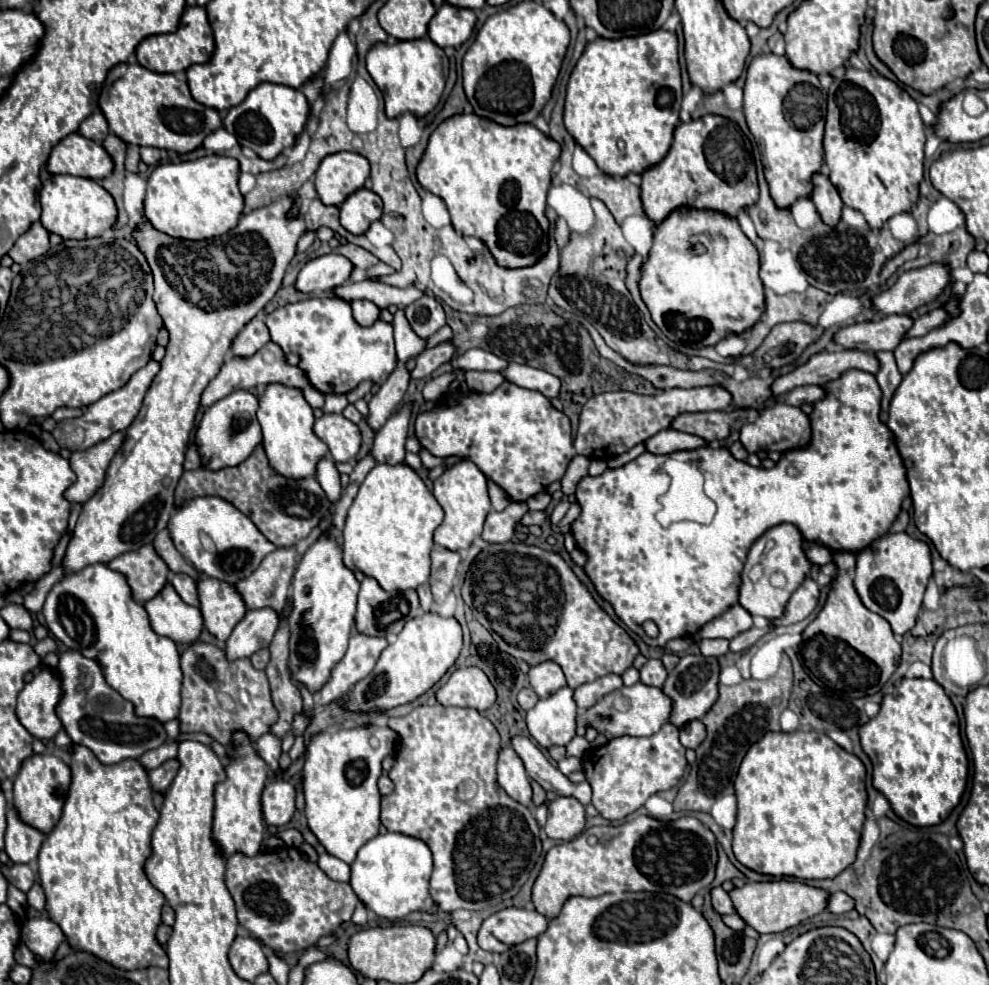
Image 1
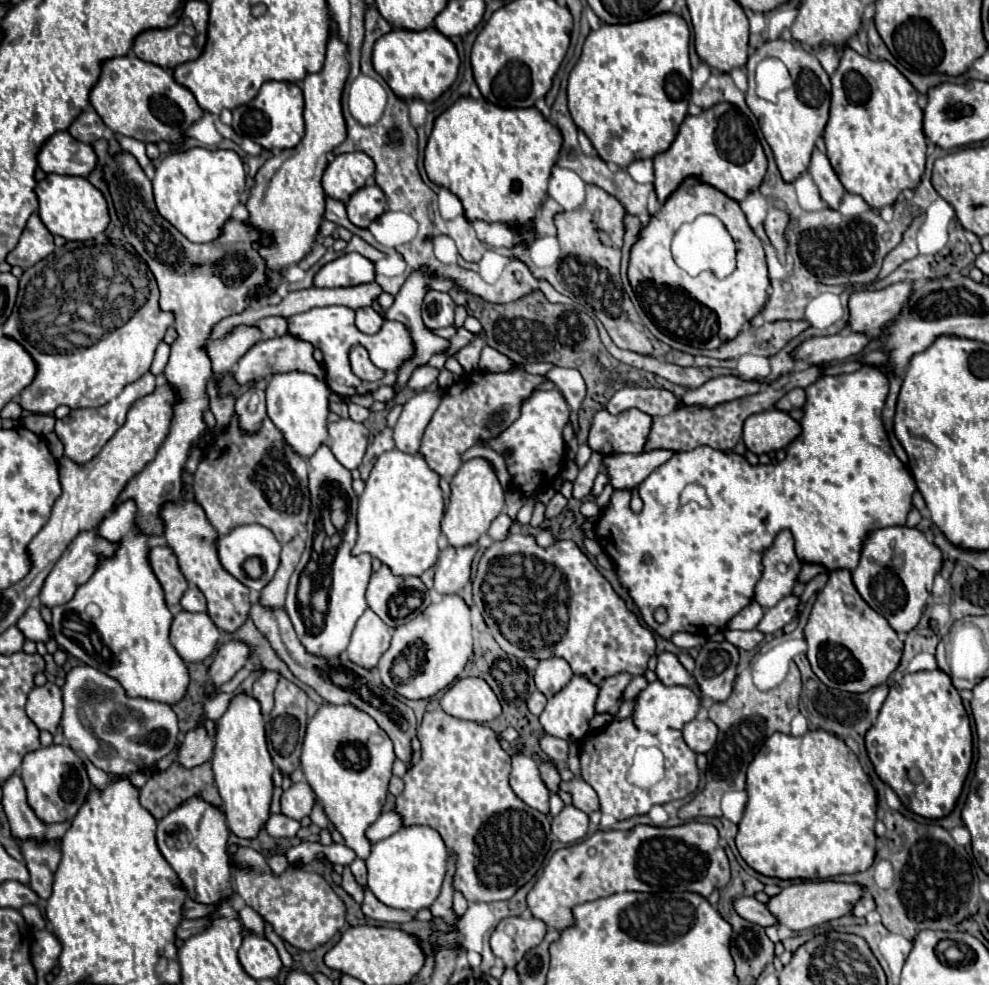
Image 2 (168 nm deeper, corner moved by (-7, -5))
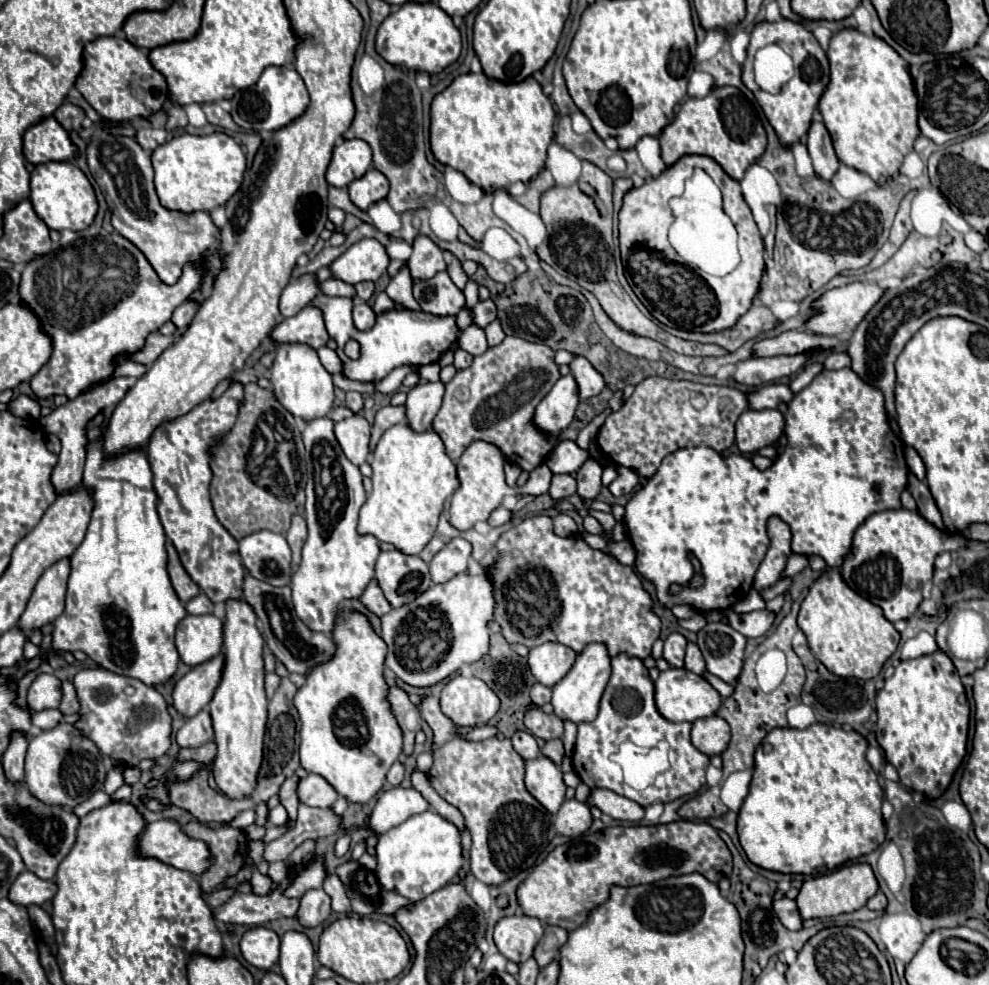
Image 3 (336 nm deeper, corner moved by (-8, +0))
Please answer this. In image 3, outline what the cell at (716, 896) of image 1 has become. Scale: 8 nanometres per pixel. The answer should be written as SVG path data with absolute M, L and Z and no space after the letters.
M789 898L775 900L773 910L785 928L789 928L789 930L801 930L803 928L803 920L799 920L799 910L795 908L795 900L789 900Z

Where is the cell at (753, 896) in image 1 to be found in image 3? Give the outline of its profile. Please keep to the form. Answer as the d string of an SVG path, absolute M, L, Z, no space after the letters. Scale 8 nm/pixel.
M851 864L851 866L837 868L829 874L805 880L801 886L801 892L797 896L797 906L799 906L803 920L839 916L839 914L863 908L867 904L867 900L871 896L875 896L877 890L879 890L879 884L877 884L877 878L875 878L871 866L869 864Z

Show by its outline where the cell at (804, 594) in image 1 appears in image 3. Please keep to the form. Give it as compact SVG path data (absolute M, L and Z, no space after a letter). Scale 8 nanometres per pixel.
M727 608L723 612L725 612L727 620L729 620L729 626L735 628L737 632L741 632L747 638L765 636L767 630L773 624L773 618L775 618L775 614L769 612L769 610L755 610L755 612L747 612L743 616L739 616L733 608Z

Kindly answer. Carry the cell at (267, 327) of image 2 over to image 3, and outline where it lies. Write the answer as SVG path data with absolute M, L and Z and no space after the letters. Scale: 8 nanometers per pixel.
M303 274L299 278L293 278L283 294L281 294L281 304L279 310L285 318L295 316L301 308L309 306L311 300L319 294L319 282L315 278L315 274Z

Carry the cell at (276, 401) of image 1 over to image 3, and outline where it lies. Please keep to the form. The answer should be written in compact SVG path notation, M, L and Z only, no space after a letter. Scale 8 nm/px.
M279 344L273 366L271 366L269 380L273 384L273 392L275 392L277 400L293 416L299 416L305 422L327 416L327 412L333 406L335 396L333 396L331 374L323 368L317 352L307 344Z

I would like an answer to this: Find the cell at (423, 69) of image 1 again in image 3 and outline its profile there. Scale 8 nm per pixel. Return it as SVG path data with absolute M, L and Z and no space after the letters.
M405 2L397 12L391 12L377 32L377 52L391 64L405 64L409 70L441 72L461 54L461 34L451 16L433 2Z

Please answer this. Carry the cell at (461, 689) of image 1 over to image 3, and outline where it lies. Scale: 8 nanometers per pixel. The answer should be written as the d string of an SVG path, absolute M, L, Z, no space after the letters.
M455 676L441 690L441 710L455 726L483 726L497 714L499 698L483 680Z

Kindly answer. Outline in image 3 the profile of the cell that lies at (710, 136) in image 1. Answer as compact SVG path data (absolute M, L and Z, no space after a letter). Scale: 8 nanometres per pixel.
M731 86L711 88L705 98L687 98L675 114L675 120L663 128L659 140L661 158L667 166L675 164L685 154L705 154L721 164L721 168L735 180L743 178L747 166L759 160L767 146L765 128L757 110L739 88Z

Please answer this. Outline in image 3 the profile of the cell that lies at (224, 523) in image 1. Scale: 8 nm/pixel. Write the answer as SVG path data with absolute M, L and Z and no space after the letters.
M261 530L239 542L243 566L271 586L287 586L291 582L291 550L285 536Z

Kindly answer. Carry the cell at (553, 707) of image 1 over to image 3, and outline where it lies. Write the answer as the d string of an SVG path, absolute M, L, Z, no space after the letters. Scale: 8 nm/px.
M587 644L583 652L579 652L573 668L567 672L567 676L553 686L553 708L555 714L561 720L573 720L573 722L591 722L597 716L601 694L609 682L611 676L611 656L607 656L607 648L603 644Z

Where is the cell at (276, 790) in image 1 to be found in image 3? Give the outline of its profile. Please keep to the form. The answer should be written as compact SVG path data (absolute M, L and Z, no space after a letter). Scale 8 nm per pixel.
M309 774L307 778L299 780L297 794L301 802L319 808L329 808L339 798L335 788L331 788L331 784L327 784L327 780L323 780L319 774Z

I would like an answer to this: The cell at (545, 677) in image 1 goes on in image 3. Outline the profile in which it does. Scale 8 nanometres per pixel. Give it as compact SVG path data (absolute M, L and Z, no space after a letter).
M547 642L535 648L529 648L527 664L531 674L537 678L537 682L553 688L573 666L577 654L573 648L567 648L565 644Z

